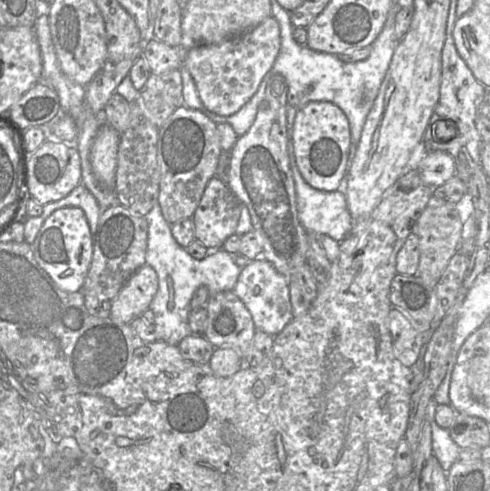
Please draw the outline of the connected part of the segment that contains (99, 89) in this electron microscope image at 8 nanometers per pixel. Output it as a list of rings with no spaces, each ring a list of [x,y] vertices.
[[[123,60],[112,64],[107,62],[85,86],[85,101],[92,114],[103,112],[106,103],[124,77],[129,76],[130,69],[135,61]]]

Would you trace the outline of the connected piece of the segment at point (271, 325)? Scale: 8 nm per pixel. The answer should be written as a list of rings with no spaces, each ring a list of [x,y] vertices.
[[[262,257],[252,260],[242,268],[233,293],[251,314],[256,330],[270,336],[279,334],[293,318],[288,278],[280,274],[269,261]]]

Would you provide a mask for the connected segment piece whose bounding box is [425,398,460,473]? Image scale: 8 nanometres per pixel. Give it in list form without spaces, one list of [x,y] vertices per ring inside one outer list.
[[[432,398],[426,409],[425,420],[428,420],[432,429],[432,451],[446,473],[458,460],[460,447],[452,440],[449,431],[441,428],[435,421],[435,411],[438,403]]]

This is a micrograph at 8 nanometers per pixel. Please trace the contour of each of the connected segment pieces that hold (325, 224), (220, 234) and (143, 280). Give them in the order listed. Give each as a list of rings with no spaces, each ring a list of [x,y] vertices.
[[[288,139],[287,151],[292,170],[296,196],[298,218],[309,234],[326,235],[340,243],[351,232],[354,220],[347,207],[343,189],[337,191],[322,191],[310,186],[301,175],[295,160],[292,139]]]
[[[214,176],[207,184],[192,216],[195,240],[209,251],[222,249],[225,240],[235,234],[241,203],[225,179]]]
[[[145,264],[111,301],[109,317],[116,323],[129,324],[149,309],[157,290],[158,276],[151,266]]]

